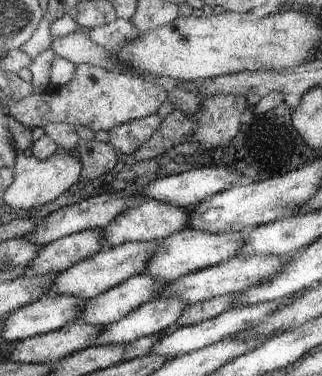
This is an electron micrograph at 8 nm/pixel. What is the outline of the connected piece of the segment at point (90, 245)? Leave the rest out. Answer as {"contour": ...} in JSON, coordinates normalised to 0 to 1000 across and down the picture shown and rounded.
{"contour":[[[323,606],[289,612],[261,612],[233,622],[217,622],[174,641],[155,644],[130,657],[121,676],[99,691],[96,710],[118,734],[168,723],[183,729],[214,710],[233,707],[239,699],[267,694],[292,678],[326,662],[326,614]]]}

